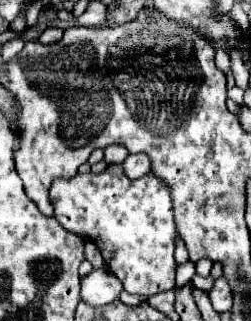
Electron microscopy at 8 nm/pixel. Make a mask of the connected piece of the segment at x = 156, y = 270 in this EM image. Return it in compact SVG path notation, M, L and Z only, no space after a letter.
M108 165L108 169L102 171L100 175L78 173L72 179L56 179L50 189L50 199L54 205L56 221L72 233L88 235L102 253L106 269L110 269L122 281L128 293L150 297L174 289L174 277L176 277L174 249L178 233L174 225L170 187L166 185L166 181L154 177L152 173L146 173L140 179L128 179L122 171L122 165Z

